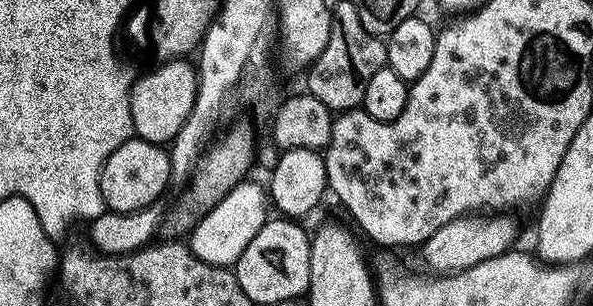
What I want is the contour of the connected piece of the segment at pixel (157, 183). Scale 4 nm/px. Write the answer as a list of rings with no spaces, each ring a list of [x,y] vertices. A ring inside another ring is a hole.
[[[131,137],[101,165],[101,191],[106,207],[115,214],[130,214],[154,205],[157,197],[169,186],[169,173],[175,167],[165,146],[156,146],[139,137]]]

